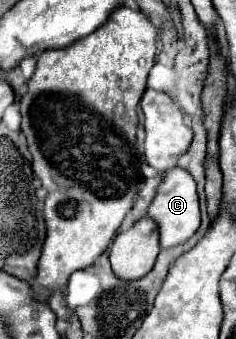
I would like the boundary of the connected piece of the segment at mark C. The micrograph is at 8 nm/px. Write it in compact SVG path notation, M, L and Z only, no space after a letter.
M172 168L164 174L162 184L148 208L148 216L158 224L160 230L160 246L172 248L182 242L186 242L200 226L200 208L198 208L198 194L196 194L196 182L192 174L184 168Z

